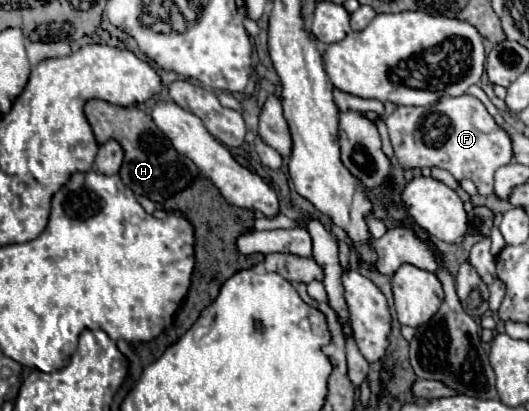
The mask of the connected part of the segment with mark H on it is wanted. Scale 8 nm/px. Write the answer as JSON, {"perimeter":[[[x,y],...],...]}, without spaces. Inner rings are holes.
{"perimeter":[[[91,99],[85,103],[85,117],[91,123],[99,145],[107,139],[115,139],[123,147],[125,159],[119,177],[133,193],[145,195],[155,203],[165,203],[169,197],[189,187],[201,175],[197,165],[177,153],[165,133],[157,129],[151,115],[141,111],[139,107],[117,107],[101,99]]]}

